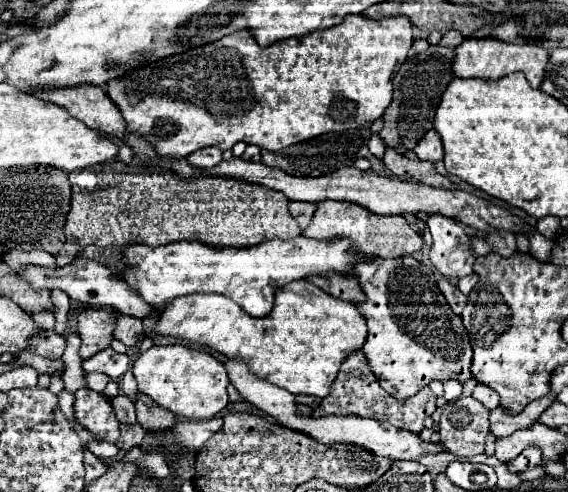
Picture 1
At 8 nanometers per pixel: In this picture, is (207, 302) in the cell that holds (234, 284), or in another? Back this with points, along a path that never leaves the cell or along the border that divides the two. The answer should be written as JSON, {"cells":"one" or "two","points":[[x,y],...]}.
{"cells":"two","points":[[168,304],[179,297],[192,295],[193,293],[220,293],[236,301],[237,305],[244,309],[251,317],[257,317]]}

